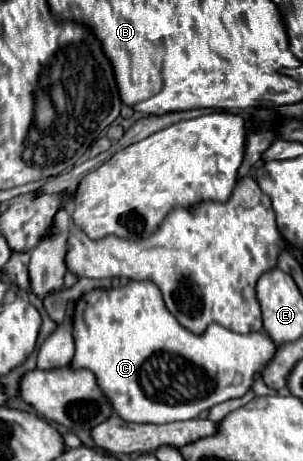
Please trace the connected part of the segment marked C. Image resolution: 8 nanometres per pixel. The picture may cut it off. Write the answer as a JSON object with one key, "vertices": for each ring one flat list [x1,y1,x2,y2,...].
{"vertices":[[128,280,126,284,118,286,118,288,108,288,108,290,92,290,88,294,84,294,78,302,76,302,76,310,74,310,74,346,76,346,76,352,74,352,74,358,70,362,70,368,72,370,80,370,80,368,86,368,86,370,92,370,96,374,96,382,100,386,100,390,104,390,104,396,108,398,108,402,112,402,112,410,126,422,148,422,148,424,166,424,166,422,176,422,176,420,192,420,192,418,198,418,200,412,204,410,210,410,212,406,220,404,220,402,226,402,230,398,240,398,246,394,248,388,252,388,252,376,256,372,262,372,264,366,268,364,268,360,274,356,276,352,276,342,264,334,264,332,250,332,250,334,236,334,220,324,212,324,208,326,208,330,204,330,204,334,192,334,190,330,186,330,184,326,180,326,180,322,168,312,168,308,164,306,164,300,162,300,162,294,158,290,156,284,152,282,134,282,134,280]]}

